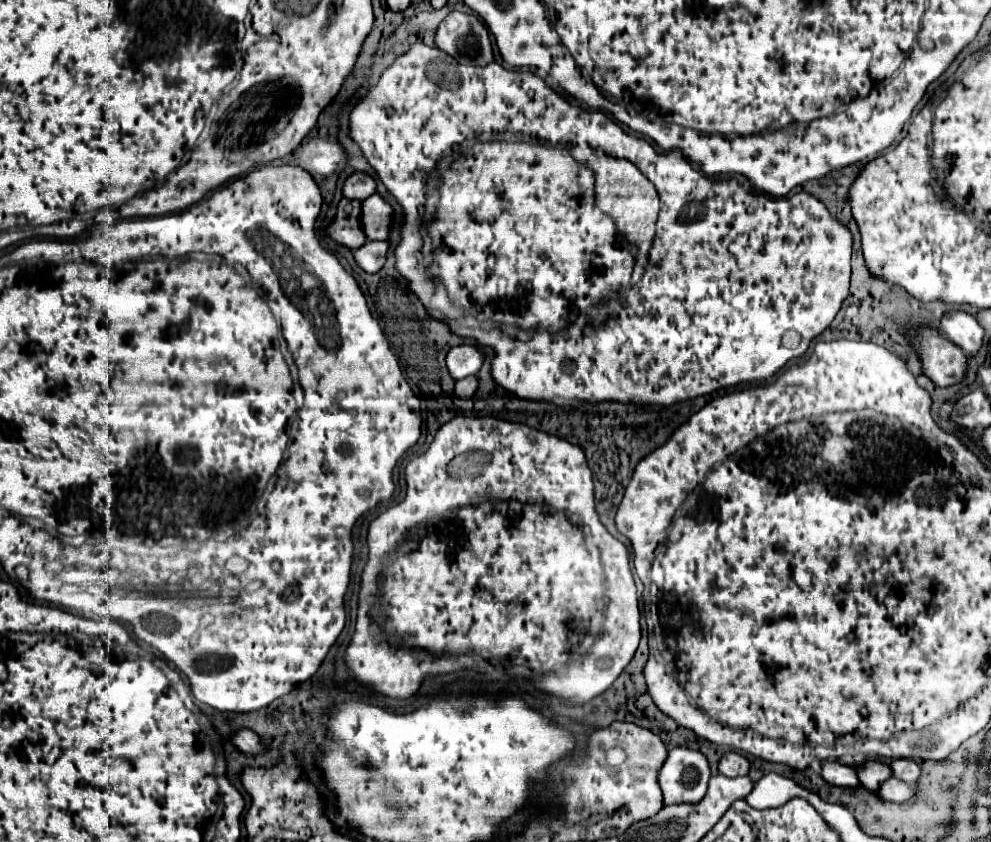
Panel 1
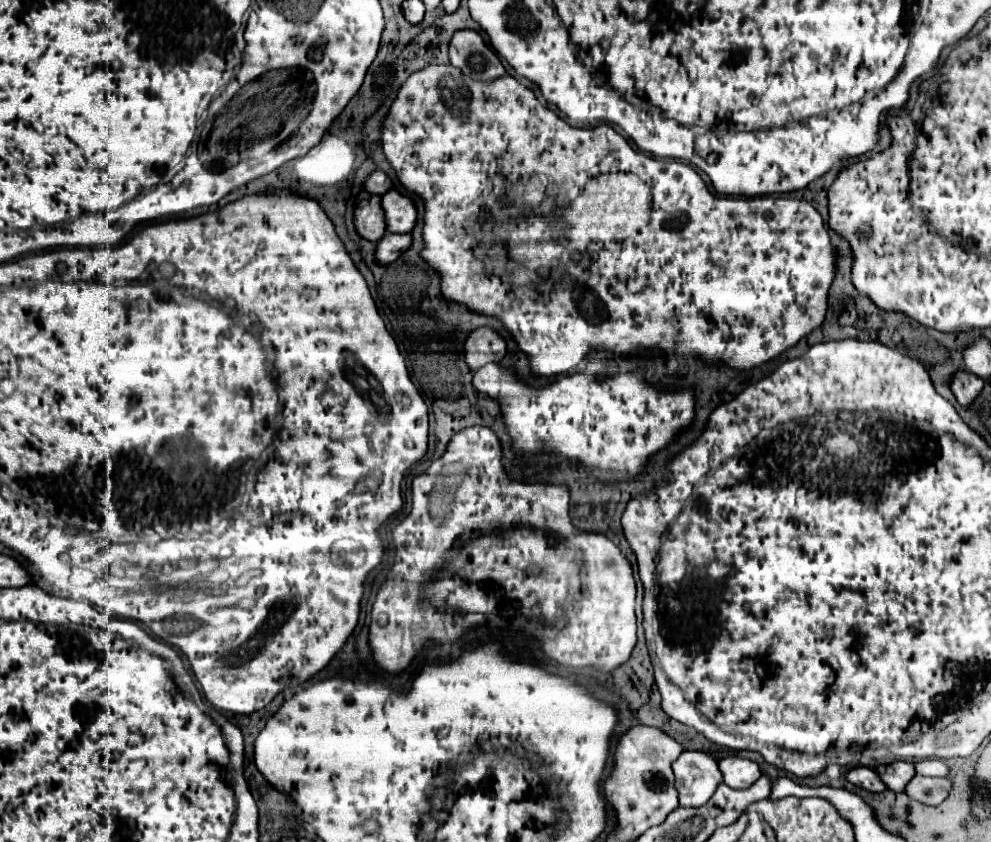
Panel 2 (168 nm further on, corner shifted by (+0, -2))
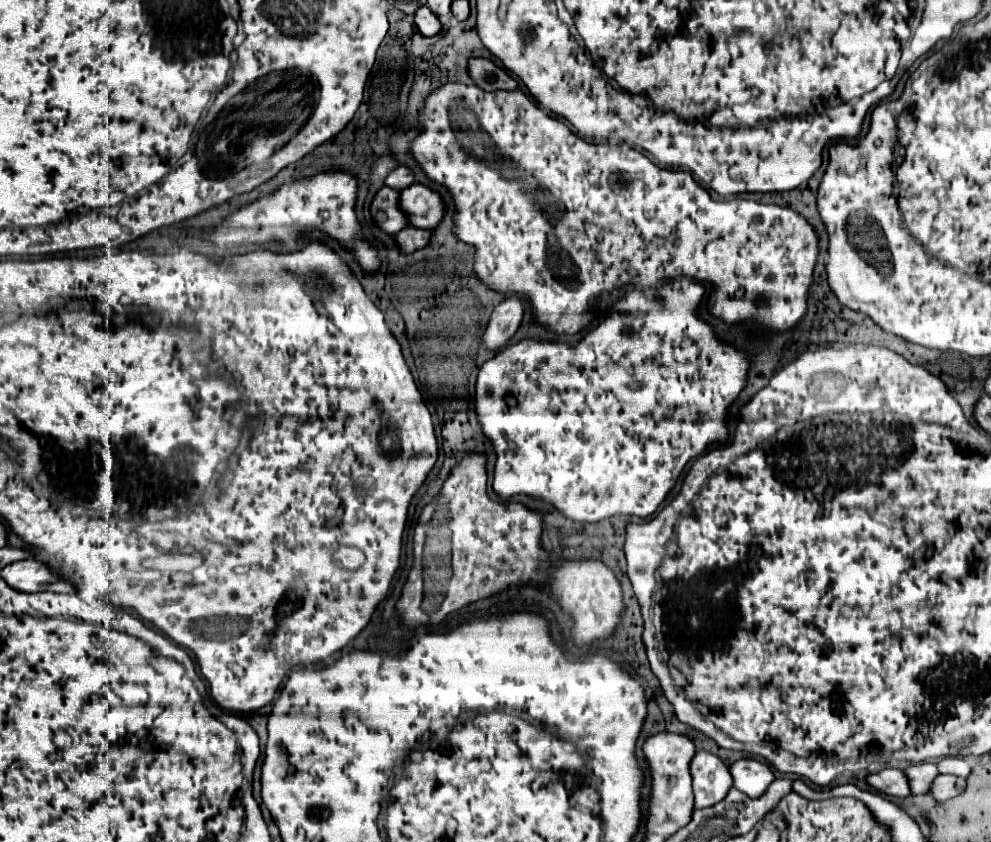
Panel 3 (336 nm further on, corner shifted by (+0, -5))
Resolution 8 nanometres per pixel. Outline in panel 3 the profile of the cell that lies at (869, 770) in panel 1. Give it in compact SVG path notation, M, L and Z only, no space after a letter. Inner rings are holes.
M920 763L920 765L912 765L912 767L904 769L904 775L908 777L912 793L922 795L922 793L928 793L930 783L938 775L938 769L934 763Z

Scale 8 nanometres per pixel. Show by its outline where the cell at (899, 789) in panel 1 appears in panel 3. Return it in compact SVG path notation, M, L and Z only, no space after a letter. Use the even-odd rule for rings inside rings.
M940 775L940 777L936 777L936 781L932 781L930 795L934 797L934 801L944 803L944 801L956 797L958 793L962 793L964 787L966 787L966 779L954 777L954 775Z

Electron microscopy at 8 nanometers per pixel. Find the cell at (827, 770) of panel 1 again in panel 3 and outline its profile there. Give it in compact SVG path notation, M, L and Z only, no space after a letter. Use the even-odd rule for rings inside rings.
M884 769L880 773L868 775L866 783L870 787L874 787L876 791L890 795L890 797L908 797L910 795L906 775L900 769Z

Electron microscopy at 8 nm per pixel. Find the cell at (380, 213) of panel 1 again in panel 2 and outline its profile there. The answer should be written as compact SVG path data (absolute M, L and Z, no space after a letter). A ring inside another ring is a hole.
M388 190L382 196L386 218L388 218L388 232L404 234L410 232L416 226L418 210L412 202L412 198L400 194L398 190Z

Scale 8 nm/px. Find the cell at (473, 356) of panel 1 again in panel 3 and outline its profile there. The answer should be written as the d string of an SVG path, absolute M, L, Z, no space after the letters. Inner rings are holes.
M510 297L506 299L504 303L500 303L490 321L488 321L488 327L484 331L484 347L492 353L496 353L498 349L502 349L510 339L512 335L516 333L522 317L524 317L524 301L518 299L518 297Z

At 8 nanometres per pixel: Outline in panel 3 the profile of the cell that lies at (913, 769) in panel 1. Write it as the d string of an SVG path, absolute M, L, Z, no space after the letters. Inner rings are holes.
M942 757L938 761L938 769L940 773L948 773L948 775L956 775L956 777L968 777L972 767L968 761L964 761L962 757Z

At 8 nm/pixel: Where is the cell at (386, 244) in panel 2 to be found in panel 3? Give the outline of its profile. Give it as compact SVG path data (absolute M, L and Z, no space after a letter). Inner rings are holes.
M404 227L400 233L394 235L394 241L400 249L400 253L414 253L422 247L426 247L428 239L430 239L430 233L432 231L426 231L426 229L416 229L416 227Z

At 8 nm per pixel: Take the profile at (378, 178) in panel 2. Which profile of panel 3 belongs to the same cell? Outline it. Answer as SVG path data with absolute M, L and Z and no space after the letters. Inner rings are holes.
M396 167L384 179L384 185L388 185L390 189L396 189L396 191L402 191L404 187L408 187L412 183L414 183L414 177L412 177L412 173L406 167Z

